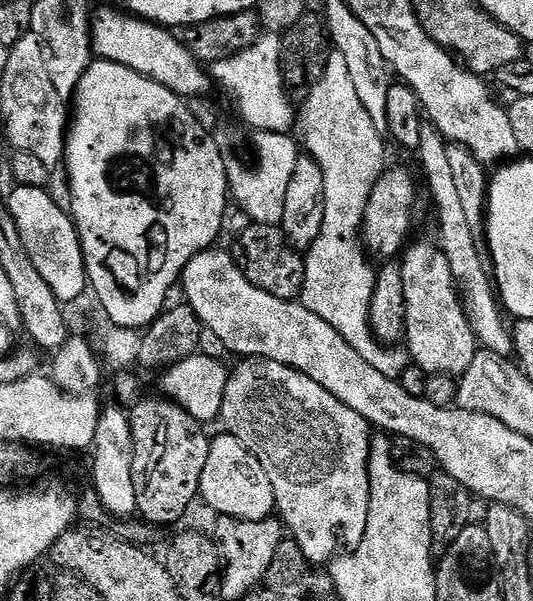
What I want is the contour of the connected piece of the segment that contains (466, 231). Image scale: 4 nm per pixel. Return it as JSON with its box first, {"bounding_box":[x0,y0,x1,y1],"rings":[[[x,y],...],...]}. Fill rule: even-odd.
{"bounding_box":[418,123,514,358],"rings":[[[431,123],[422,125],[418,155],[420,155],[420,165],[424,168],[425,175],[428,176],[428,189],[432,192],[433,199],[436,200],[436,217],[440,220],[438,248],[446,255],[446,263],[450,263],[456,292],[460,294],[460,302],[464,305],[464,314],[470,323],[470,331],[474,331],[476,336],[477,346],[480,349],[489,349],[495,354],[511,358],[514,353],[513,330],[510,328],[509,322],[504,322],[505,310],[498,300],[498,293],[490,278],[489,270],[486,268],[481,246],[473,232],[470,231],[469,221],[465,218],[449,166],[448,147],[449,142]]]}

